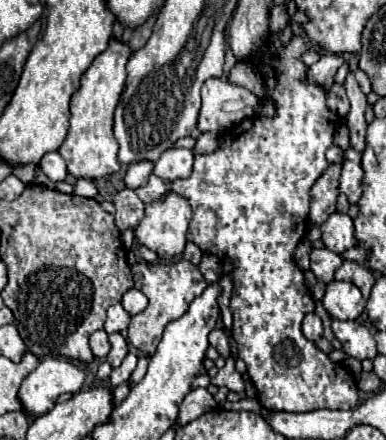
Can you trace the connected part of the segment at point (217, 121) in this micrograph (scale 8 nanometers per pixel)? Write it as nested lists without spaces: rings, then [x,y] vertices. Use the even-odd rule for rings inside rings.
[[[228,50],[226,64],[224,64],[224,70],[226,70],[224,76],[222,78],[210,78],[210,80],[204,82],[204,86],[202,86],[202,108],[200,108],[200,118],[198,118],[198,130],[200,132],[218,132],[218,134],[222,134],[222,132],[238,126],[244,118],[256,118],[260,114],[262,100],[258,96],[254,96],[250,90],[246,90],[242,86],[236,86],[236,84],[230,84],[226,80],[226,74],[234,64],[236,64],[236,58]]]

